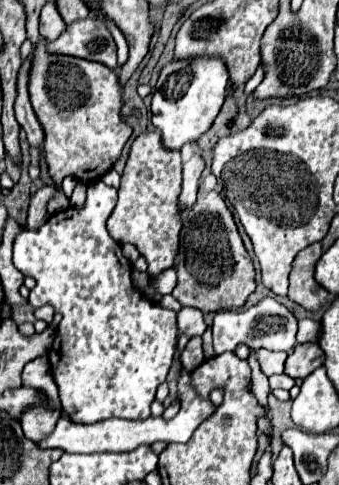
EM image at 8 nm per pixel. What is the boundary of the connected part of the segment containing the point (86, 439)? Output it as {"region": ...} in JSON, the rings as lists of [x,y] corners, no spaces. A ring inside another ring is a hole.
{"region":[[[181,371],[179,377],[179,395],[181,395],[181,411],[171,419],[165,421],[163,417],[147,417],[143,421],[125,421],[125,419],[107,419],[107,421],[97,421],[97,423],[89,423],[89,425],[81,425],[81,423],[73,423],[67,417],[61,417],[57,421],[55,431],[41,441],[41,447],[59,447],[67,453],[105,453],[105,451],[113,451],[113,453],[127,453],[133,451],[135,447],[141,445],[151,445],[155,441],[165,441],[165,443],[187,443],[193,435],[193,431],[201,425],[201,421],[213,413],[213,407],[207,399],[201,399],[195,395],[195,391],[189,387],[189,371]]]}

